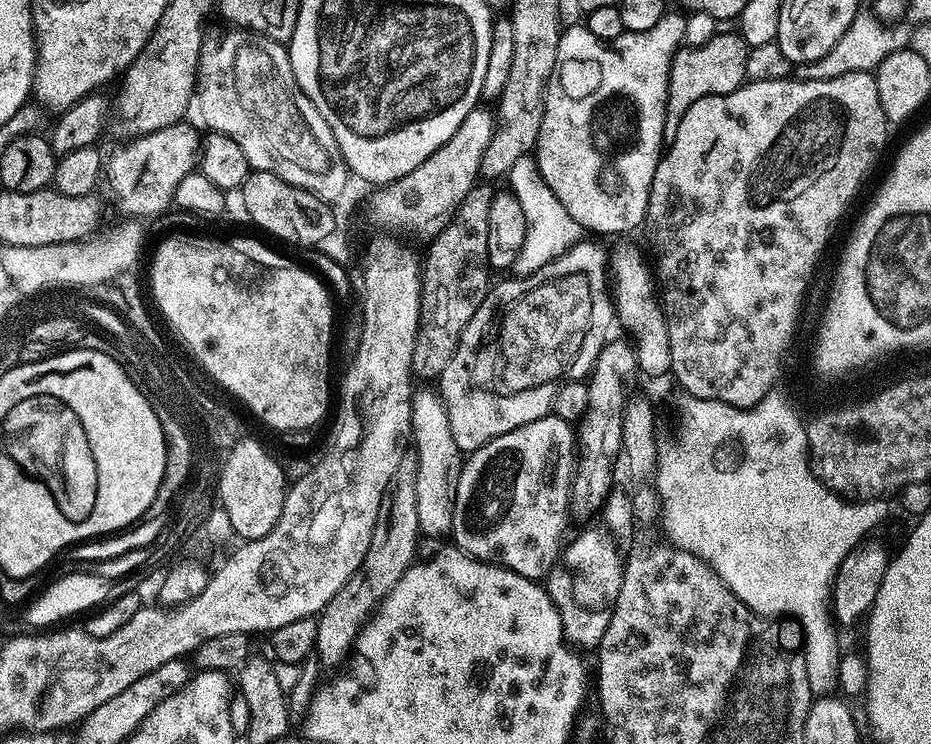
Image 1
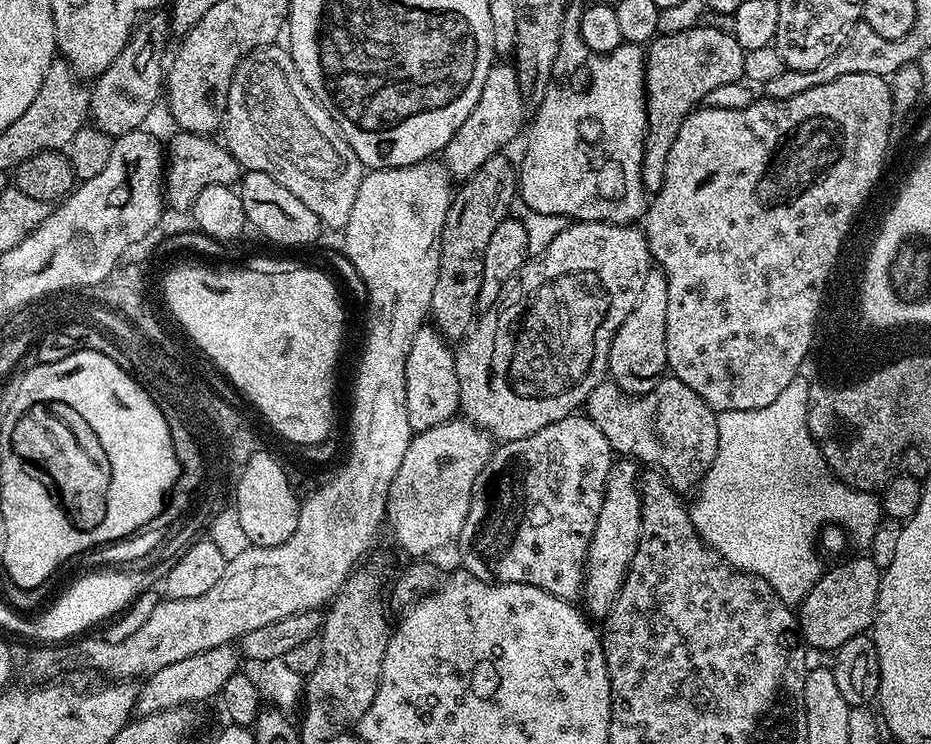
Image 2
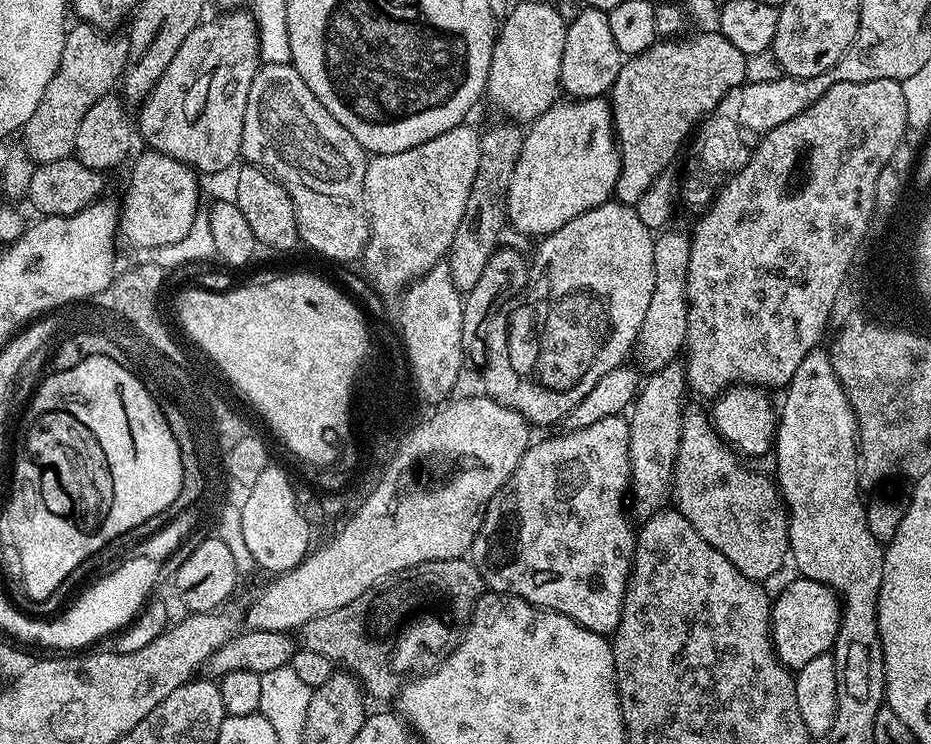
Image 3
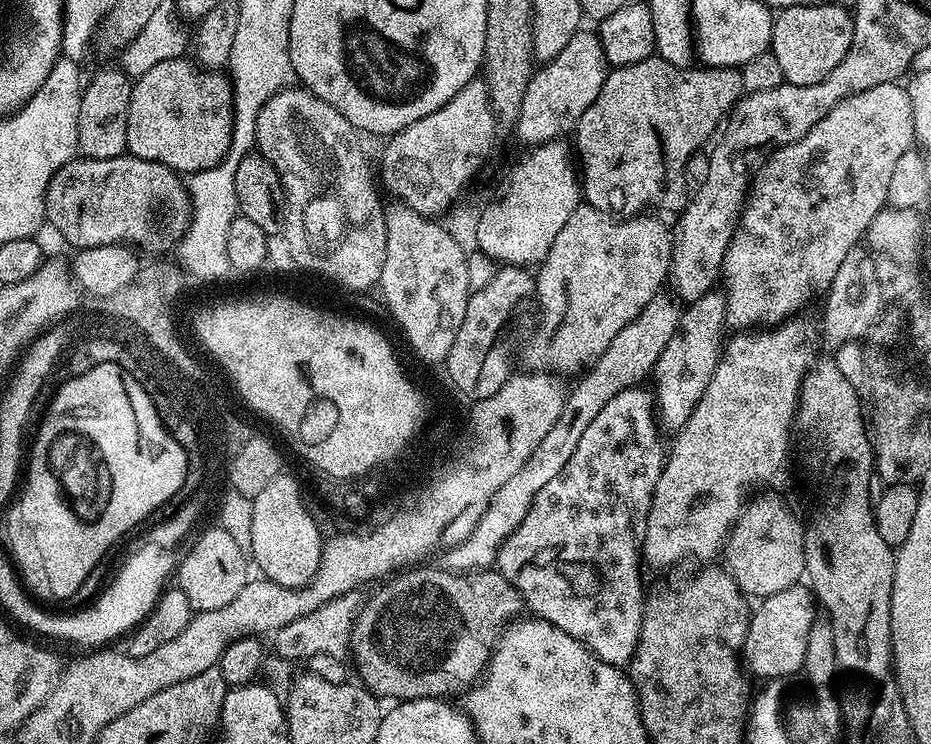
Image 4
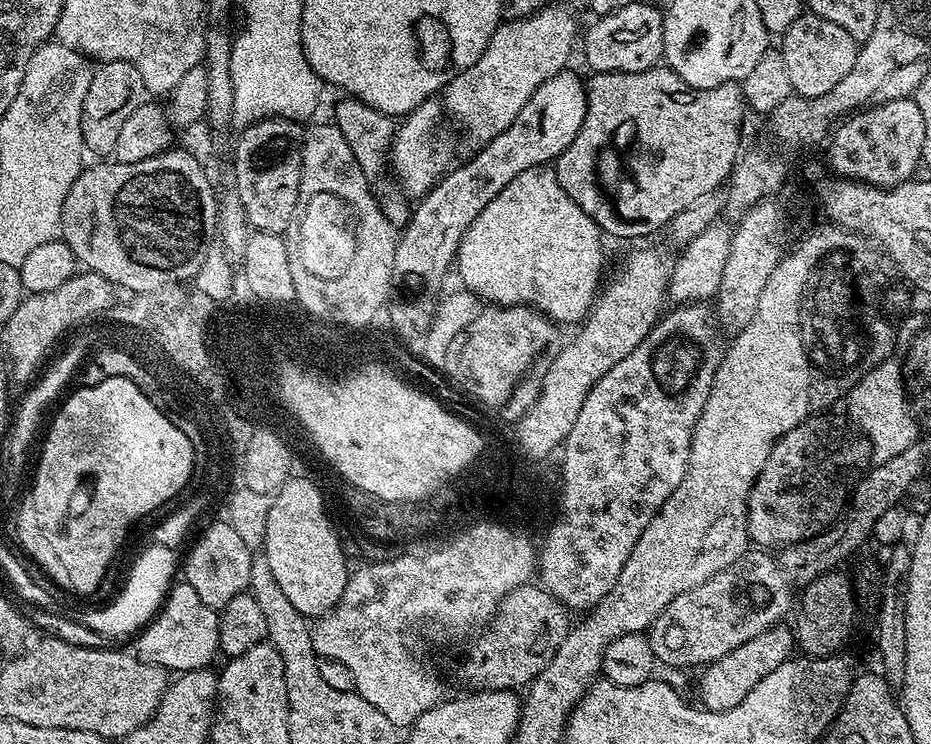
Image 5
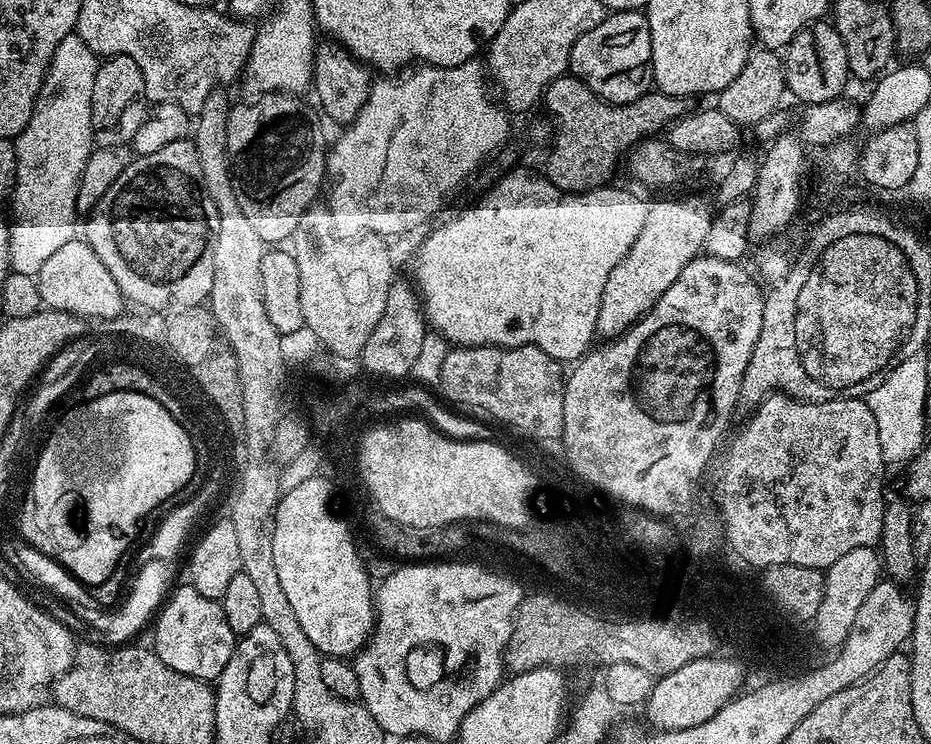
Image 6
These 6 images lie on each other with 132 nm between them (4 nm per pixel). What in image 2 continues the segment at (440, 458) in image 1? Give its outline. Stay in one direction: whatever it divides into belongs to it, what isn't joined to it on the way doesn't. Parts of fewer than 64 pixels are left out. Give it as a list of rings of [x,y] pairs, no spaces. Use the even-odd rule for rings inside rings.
[[[435,327],[419,328],[412,335],[410,354],[406,357],[406,418],[413,433],[425,432],[442,422],[453,419],[460,412],[456,357],[449,341]]]

